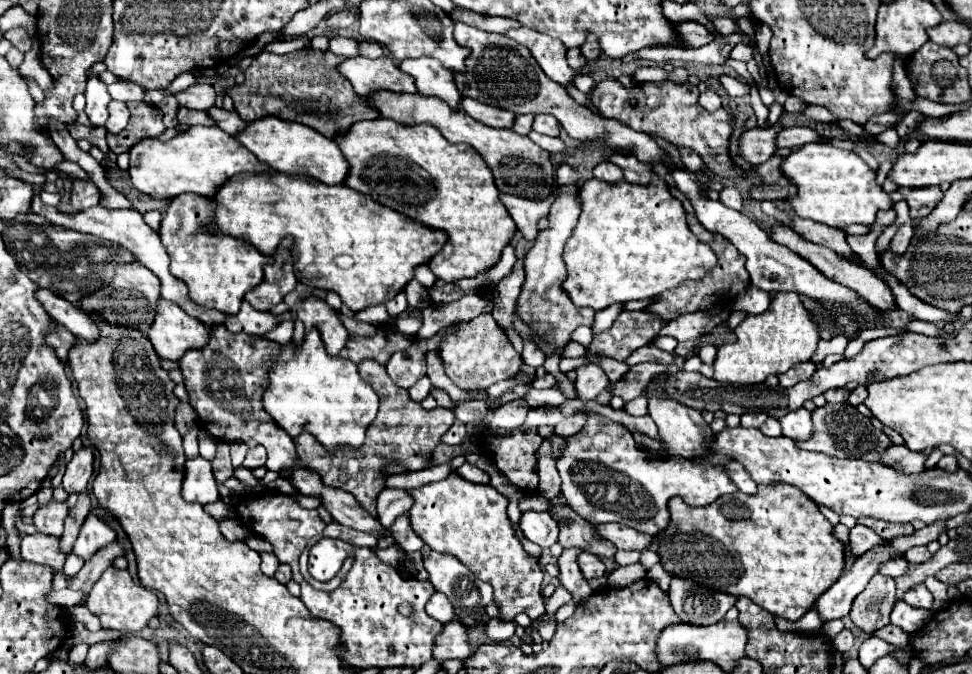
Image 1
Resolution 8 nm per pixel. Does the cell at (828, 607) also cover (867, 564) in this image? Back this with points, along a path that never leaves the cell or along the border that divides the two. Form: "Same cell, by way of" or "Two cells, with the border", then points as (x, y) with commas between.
Same cell, by way of (846, 582)

